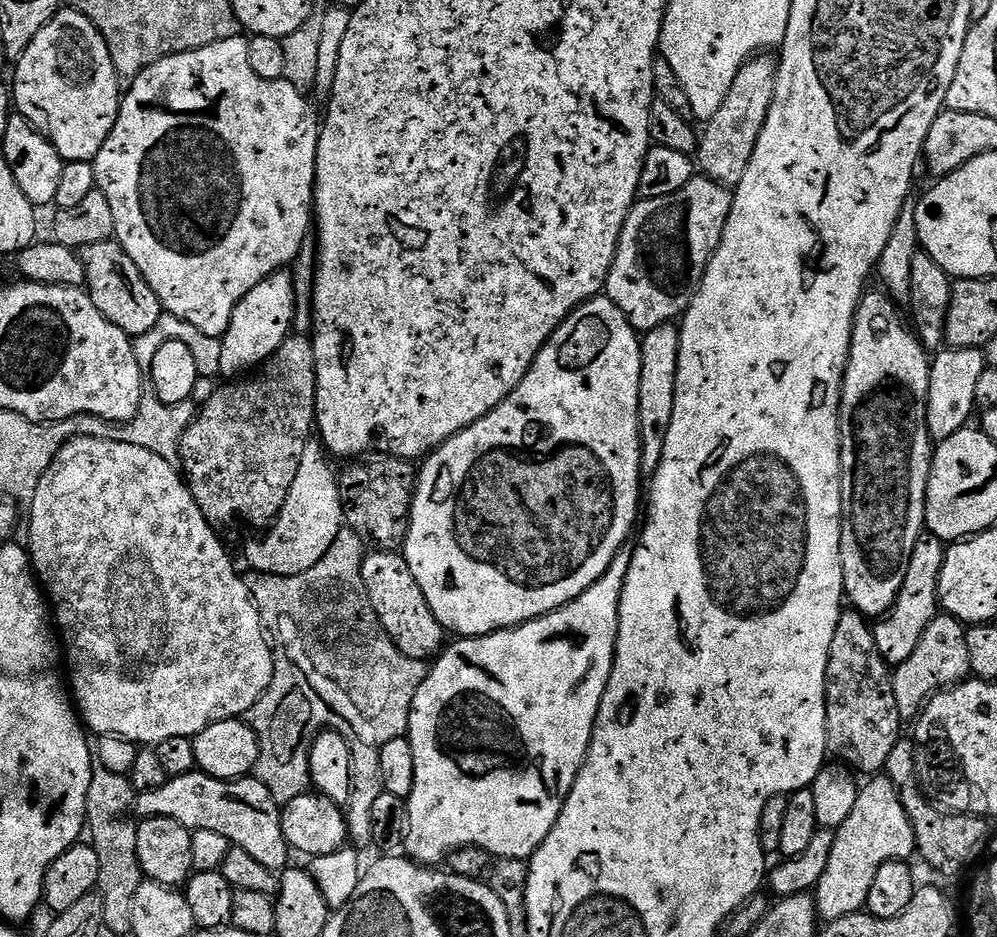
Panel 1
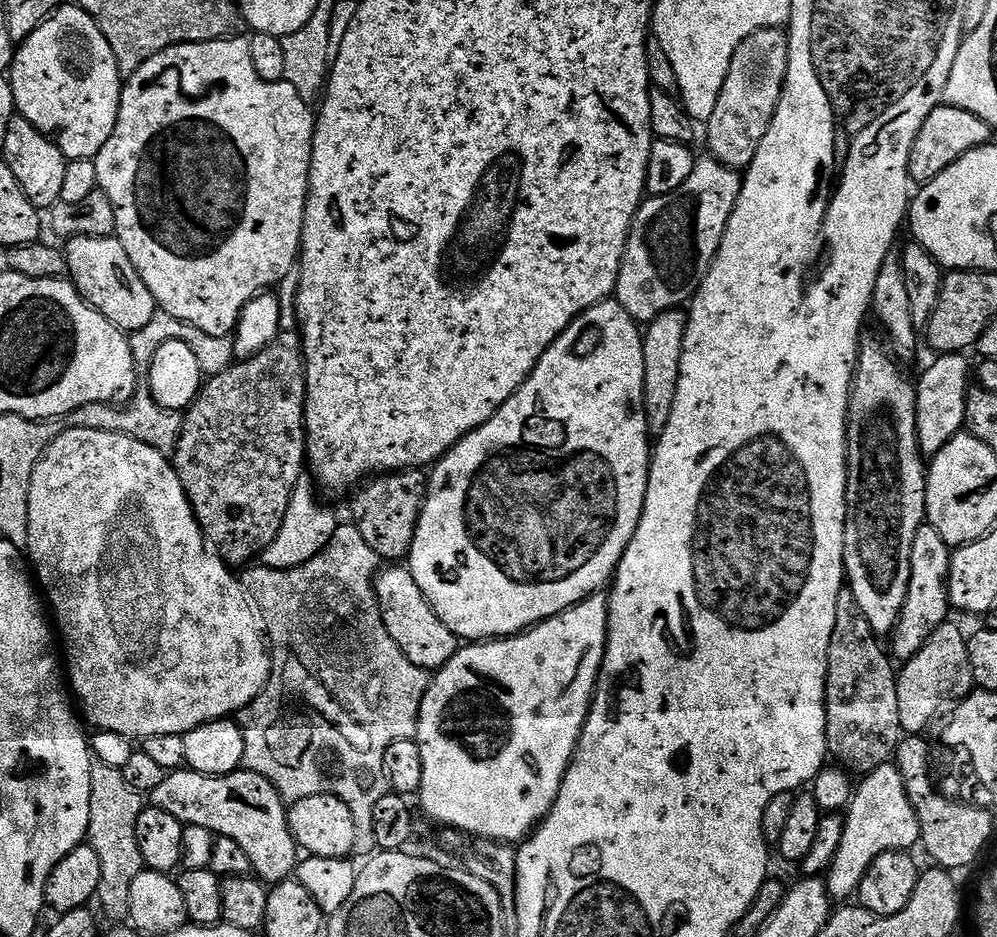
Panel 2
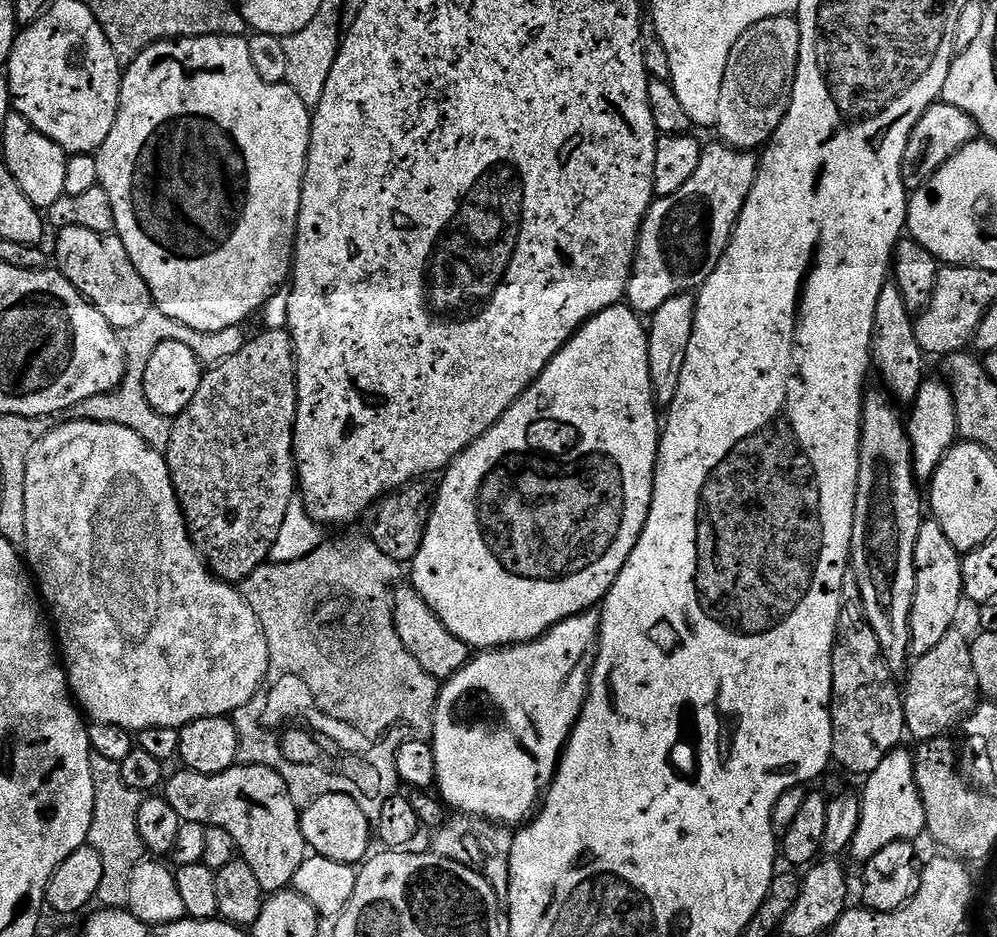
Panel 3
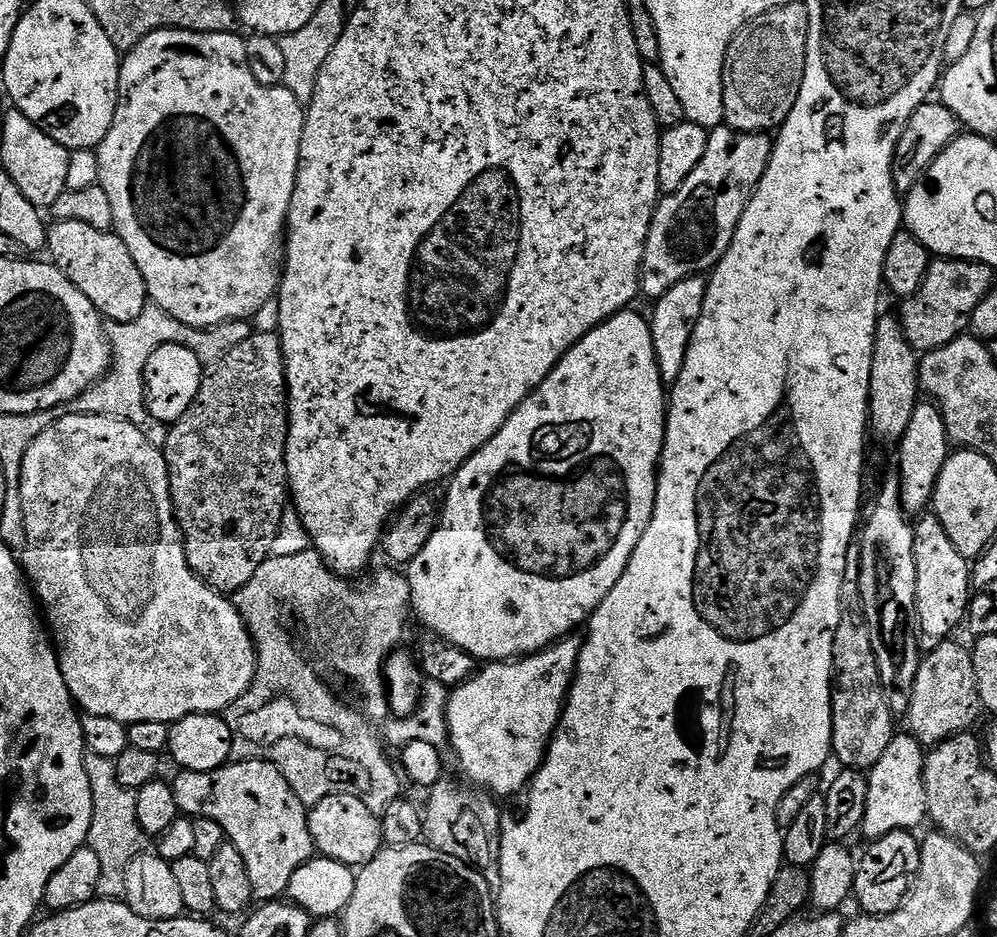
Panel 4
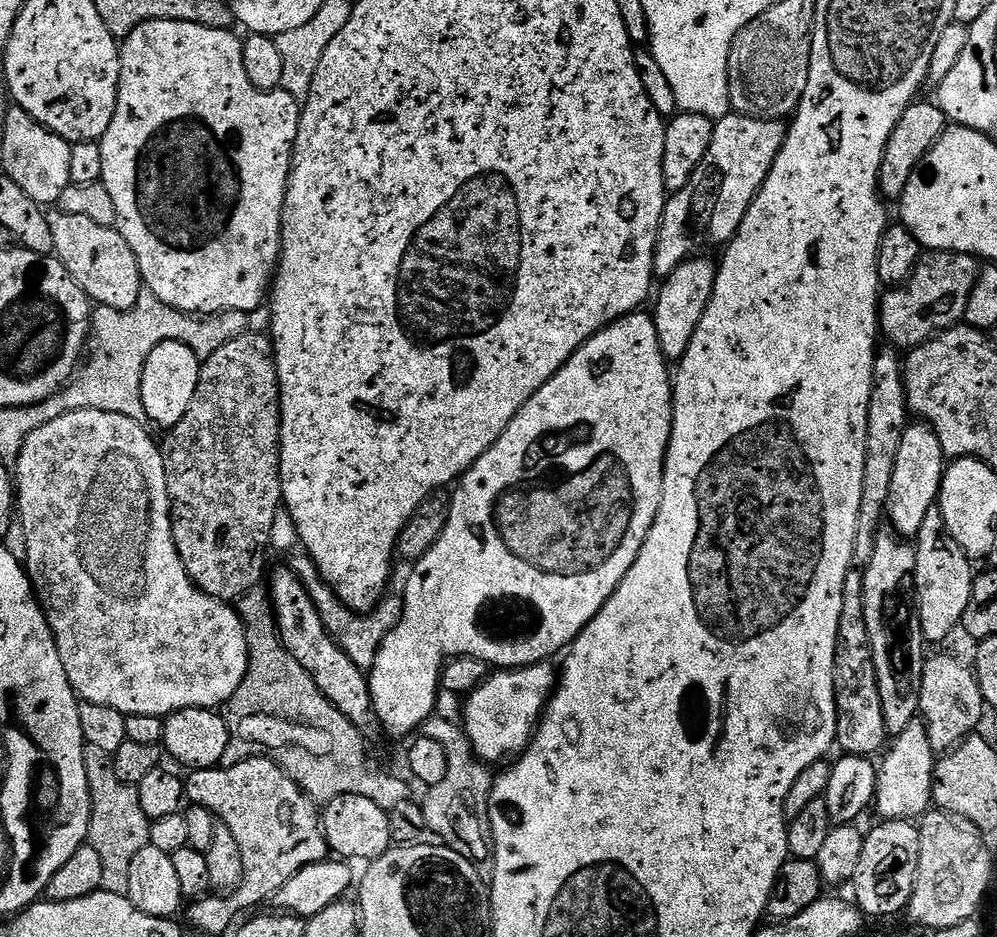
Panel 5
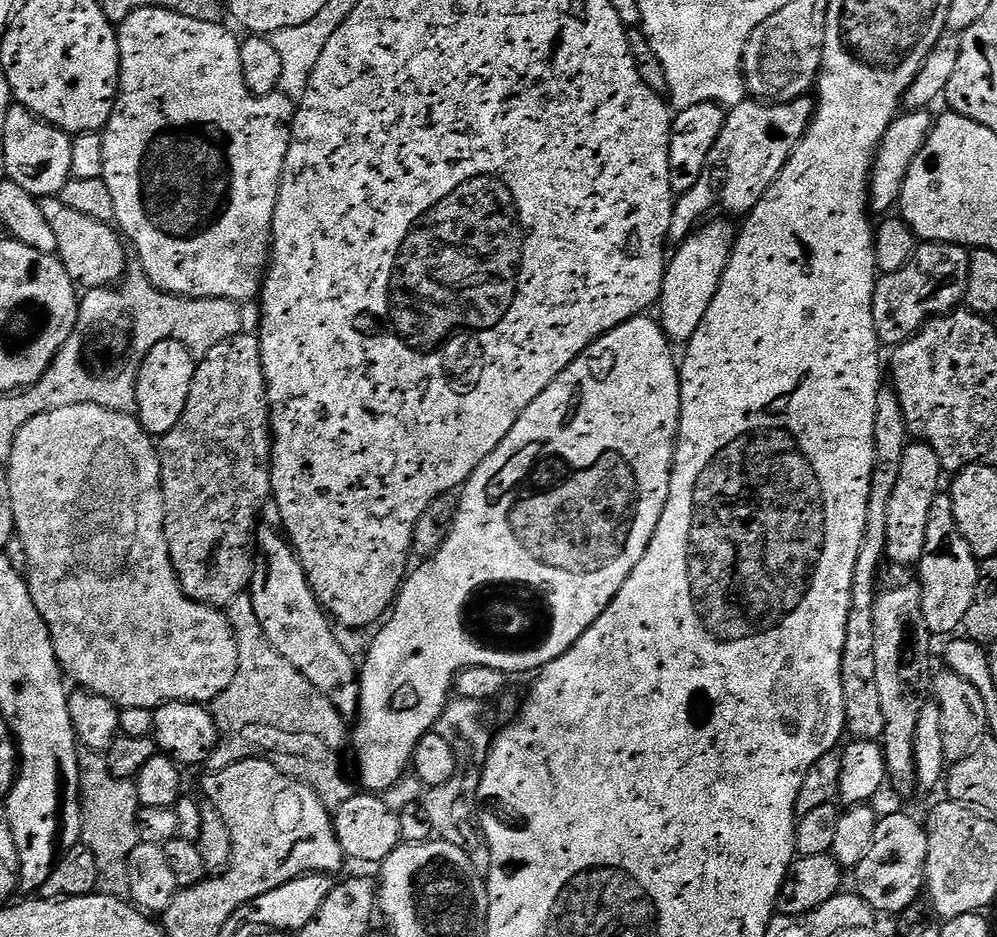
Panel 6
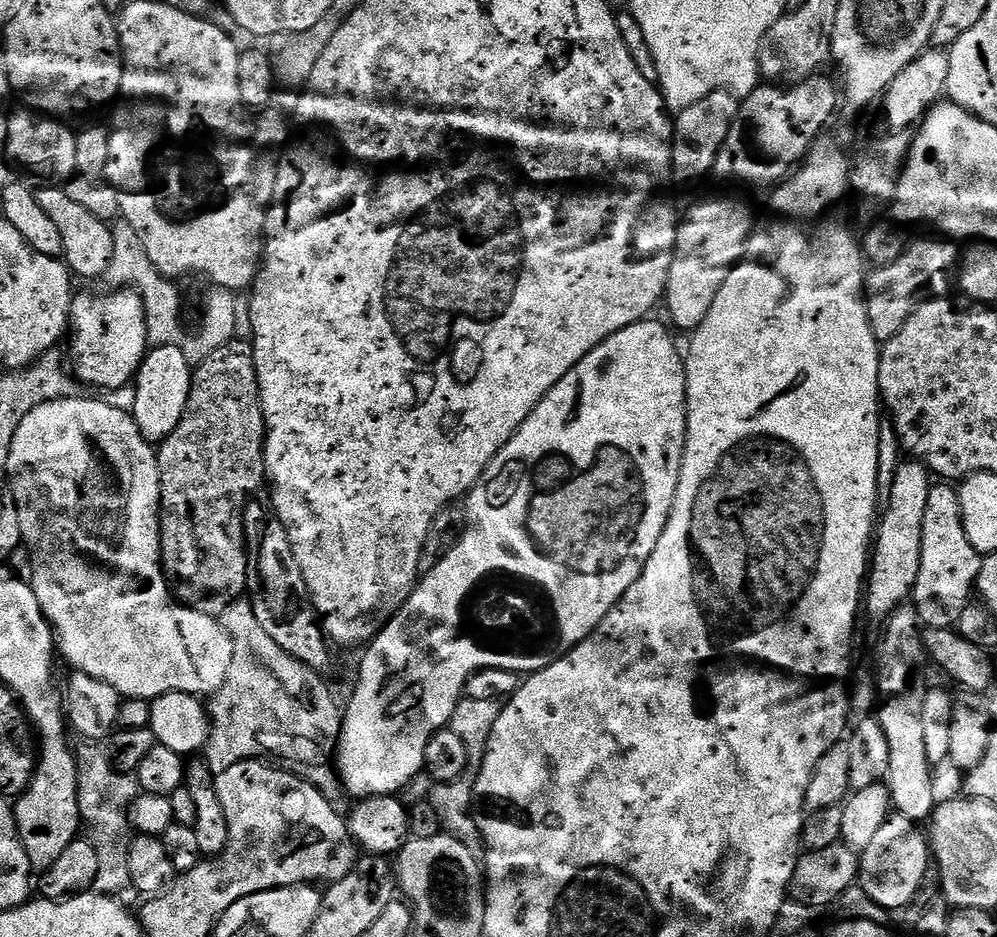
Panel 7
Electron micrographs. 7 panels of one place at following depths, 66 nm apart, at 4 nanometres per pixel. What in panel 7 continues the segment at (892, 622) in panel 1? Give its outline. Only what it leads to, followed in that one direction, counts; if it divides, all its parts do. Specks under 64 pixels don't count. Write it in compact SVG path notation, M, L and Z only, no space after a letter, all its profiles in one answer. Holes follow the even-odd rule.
M948 482L933 483L930 499L926 502L926 518L922 518L922 562L918 570L918 582L912 587L910 597L916 613L920 615L920 623L925 629L951 629L959 625L968 601L974 595L981 559L974 546L970 546L970 538L966 538L959 491Z

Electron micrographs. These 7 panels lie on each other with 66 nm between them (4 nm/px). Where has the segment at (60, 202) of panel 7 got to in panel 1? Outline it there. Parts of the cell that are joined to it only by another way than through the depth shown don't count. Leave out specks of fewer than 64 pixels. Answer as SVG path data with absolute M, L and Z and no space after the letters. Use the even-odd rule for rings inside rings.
M111 239L86 246L80 252L80 260L84 264L84 284L88 297L111 324L118 326L118 330L130 338L146 334L146 330L154 330L162 315L160 300L154 290L150 290L146 278L142 278L138 266L134 266L134 258L126 254L122 245Z

